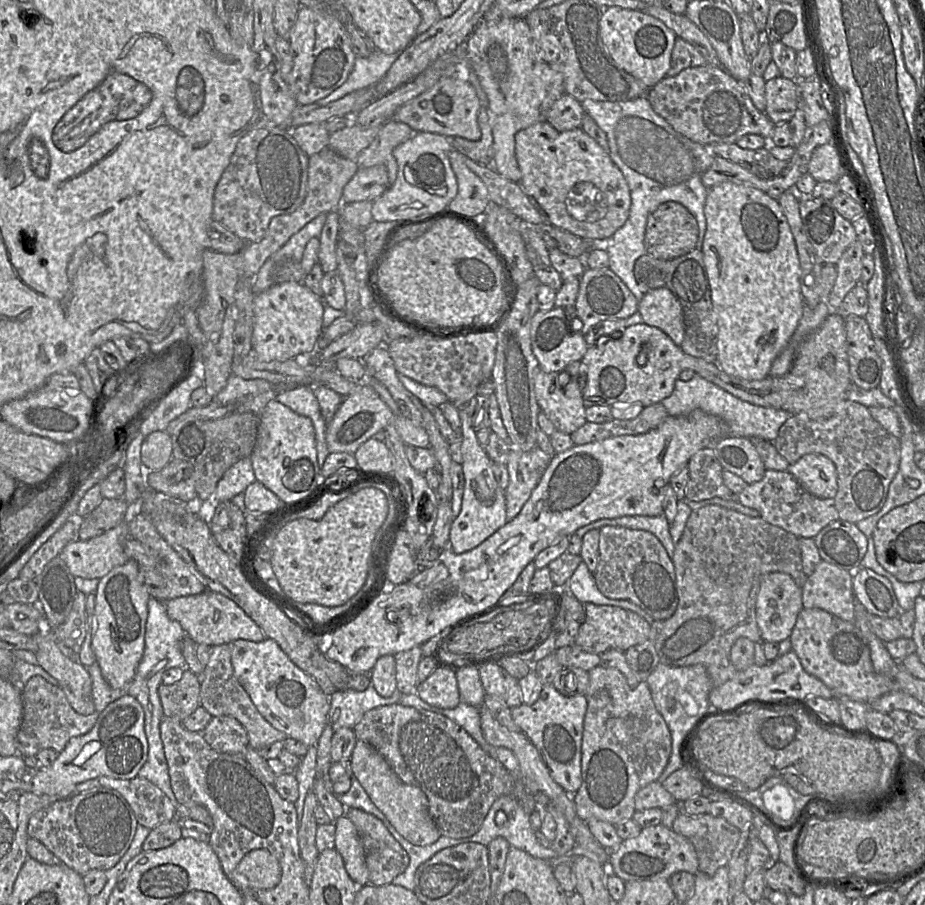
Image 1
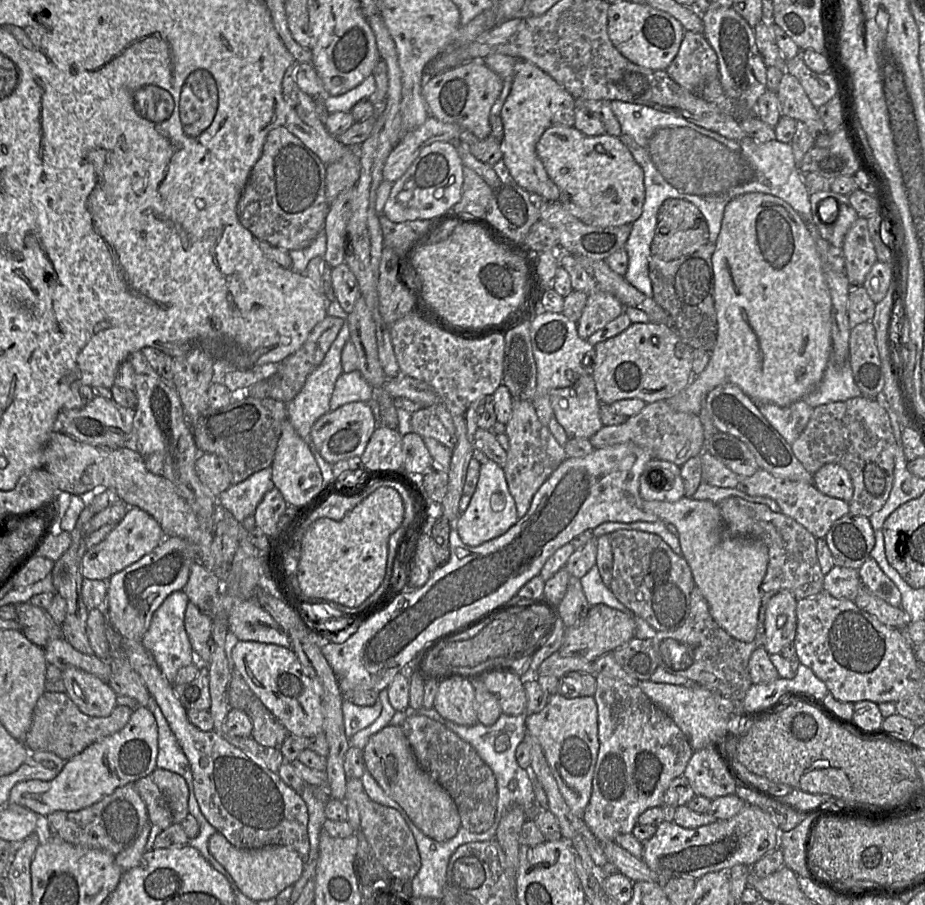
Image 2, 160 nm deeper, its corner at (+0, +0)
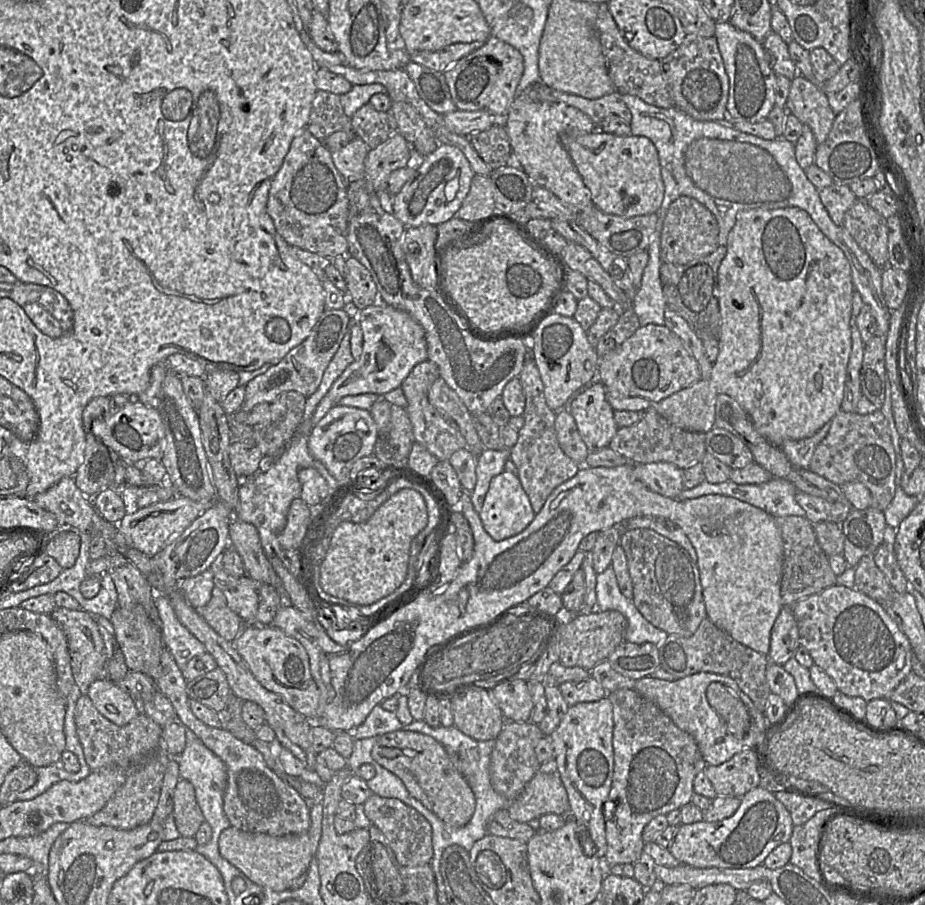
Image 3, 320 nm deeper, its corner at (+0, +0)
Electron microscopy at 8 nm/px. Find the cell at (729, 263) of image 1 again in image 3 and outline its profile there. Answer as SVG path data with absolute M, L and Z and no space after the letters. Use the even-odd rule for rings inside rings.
M797 207L774 210L751 209L737 214L736 222L731 229L727 244L727 253L718 269L718 300L721 315L721 332L719 337L719 353L712 366L708 379L700 379L693 385L684 388L652 407L668 422L691 432L707 433L714 427L715 404L719 394L727 394L734 398L747 412L756 431L771 444L781 447L786 440L800 440L813 436L841 410L847 376L847 365L851 353L851 309L854 285L851 267L844 252L831 242L817 227L810 215Z

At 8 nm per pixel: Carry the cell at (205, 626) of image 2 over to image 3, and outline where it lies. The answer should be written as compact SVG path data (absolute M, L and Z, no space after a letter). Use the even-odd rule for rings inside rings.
M214 587L212 597L202 608L201 616L223 638L233 642L246 626L241 617L227 605L223 592Z

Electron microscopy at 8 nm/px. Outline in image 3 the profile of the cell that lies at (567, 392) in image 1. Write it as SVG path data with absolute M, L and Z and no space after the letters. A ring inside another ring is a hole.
M601 382L591 385L562 408L575 419L579 434L590 452L608 447L619 429Z

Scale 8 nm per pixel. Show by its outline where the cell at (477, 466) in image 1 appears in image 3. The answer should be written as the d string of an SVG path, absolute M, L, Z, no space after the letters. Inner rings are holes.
M504 470L492 478L479 517L493 540L502 541L521 533L535 515L515 470Z

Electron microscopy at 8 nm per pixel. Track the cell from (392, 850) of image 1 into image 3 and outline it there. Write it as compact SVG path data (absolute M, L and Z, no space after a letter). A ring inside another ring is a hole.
M372 794L362 805L371 825L383 833L400 865L415 867L430 864L433 855L432 828L421 813L397 798L377 794Z

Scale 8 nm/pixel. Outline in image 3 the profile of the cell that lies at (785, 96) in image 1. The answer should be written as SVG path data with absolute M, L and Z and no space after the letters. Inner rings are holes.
M801 75L791 80L785 110L811 128L818 145L827 139L837 116L829 105L827 94Z

